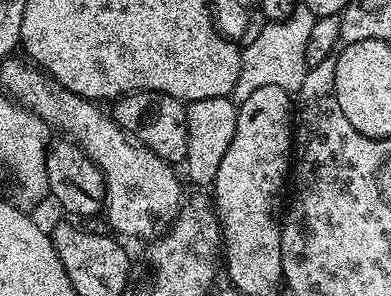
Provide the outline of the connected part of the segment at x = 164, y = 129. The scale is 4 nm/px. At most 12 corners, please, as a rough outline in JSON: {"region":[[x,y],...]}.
{"region":[[156,90],[111,103],[110,117],[164,162],[188,156],[186,106]]}

